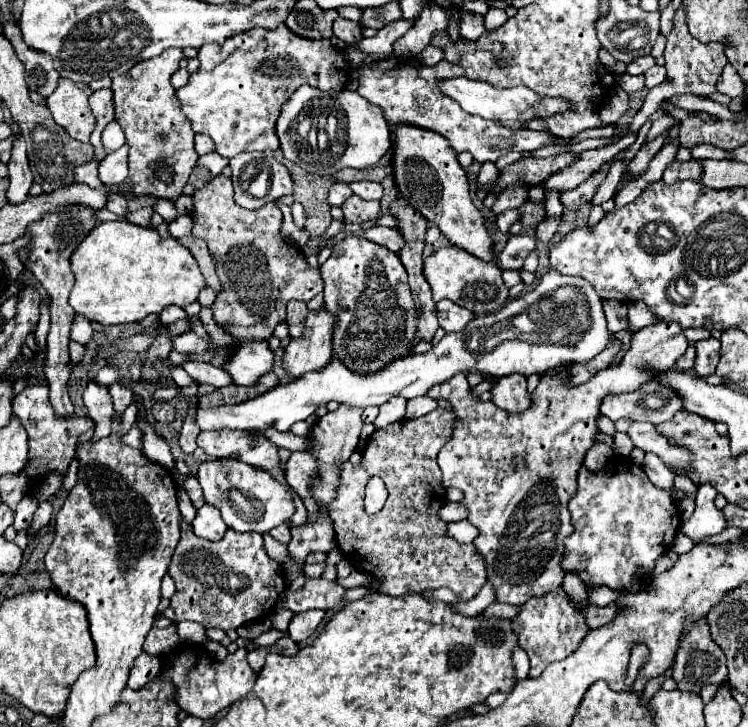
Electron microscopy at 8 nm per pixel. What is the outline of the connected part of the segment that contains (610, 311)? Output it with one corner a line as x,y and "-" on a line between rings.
604,302
604,312
606,312
606,322
608,322
608,330
610,334
616,334
620,330
624,330
626,326
626,304
622,302

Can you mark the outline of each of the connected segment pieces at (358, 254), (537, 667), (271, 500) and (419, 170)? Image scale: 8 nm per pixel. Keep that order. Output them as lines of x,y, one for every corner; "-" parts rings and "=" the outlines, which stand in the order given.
346,236
332,246
330,258
320,266
320,274
324,280
324,306
336,316
334,354
338,360
354,372
368,374
410,354
410,346
416,342
416,310
404,264
396,258
396,252
362,236
=
564,586
560,590
552,590
540,598
530,598
520,606
518,616
510,618
512,630
518,636
518,644
528,652
530,658
530,672
528,678
536,678
544,672
552,660
564,660
572,652
578,650
580,642
590,632
590,626
586,624
586,608
578,606
566,592
=
210,460
198,466
196,474
208,504
222,512
222,520
236,532
268,532
294,514
294,502
288,488
276,482
266,470
248,466
238,460
=
394,126
394,182
400,196
420,210
428,222
436,224
442,234
458,248
478,256
480,260
494,260
492,238
484,226
482,212
472,204
468,194
466,170
460,166
456,152
448,146
446,138
432,134
432,130
420,130
418,126

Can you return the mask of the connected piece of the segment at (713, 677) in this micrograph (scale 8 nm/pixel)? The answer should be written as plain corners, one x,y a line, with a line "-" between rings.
700,618
700,622
696,624
688,622
688,630
684,632
684,638
680,638
680,650
676,652
672,678
678,682
678,690
690,690
696,694
704,684
720,684
728,678
724,652
720,650
720,646
716,646
716,642
712,642
706,618

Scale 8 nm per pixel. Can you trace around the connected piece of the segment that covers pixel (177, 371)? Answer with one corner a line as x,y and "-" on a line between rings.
177,366
171,371
171,377
178,387
186,387
194,384
193,379
181,366

